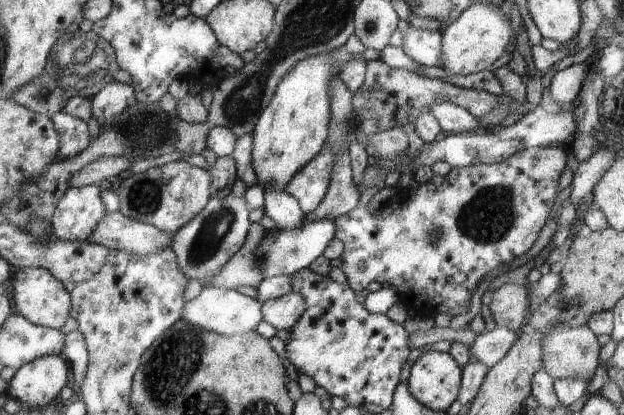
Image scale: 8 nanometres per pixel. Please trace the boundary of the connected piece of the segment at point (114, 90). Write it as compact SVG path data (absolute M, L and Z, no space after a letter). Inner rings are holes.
M116 81L111 83L92 98L93 117L101 128L114 122L114 119L138 102L133 84L127 85Z

